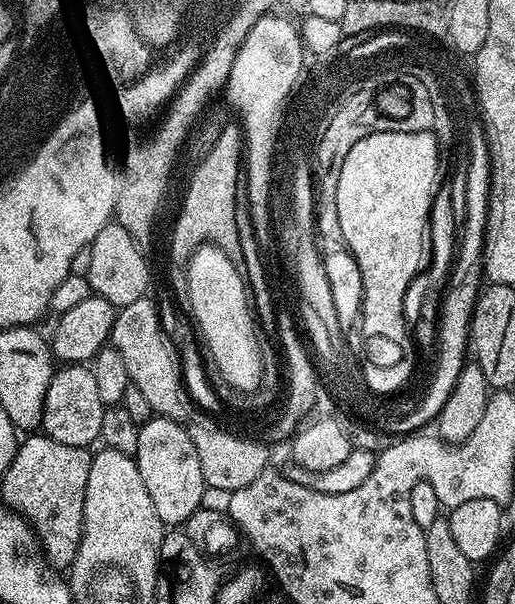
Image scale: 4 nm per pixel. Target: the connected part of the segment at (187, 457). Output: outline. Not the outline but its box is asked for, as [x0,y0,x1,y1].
[133,417,205,525]

